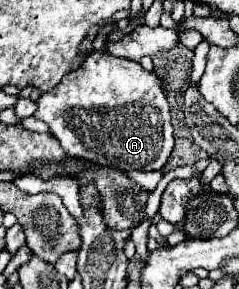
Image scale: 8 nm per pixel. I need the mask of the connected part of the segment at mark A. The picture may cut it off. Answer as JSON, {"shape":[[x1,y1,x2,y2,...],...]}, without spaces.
{"shape":[[94,51,84,61,84,65,80,65,72,73,66,73,52,91,42,93,36,105,38,109,34,117,50,127,50,135,60,141,62,149,72,157,82,157,96,165,120,167,122,171,132,171,132,169,154,171,166,165,174,149,170,109,168,109,166,95,160,87,160,81,156,73,144,71,142,65,136,61]]}

